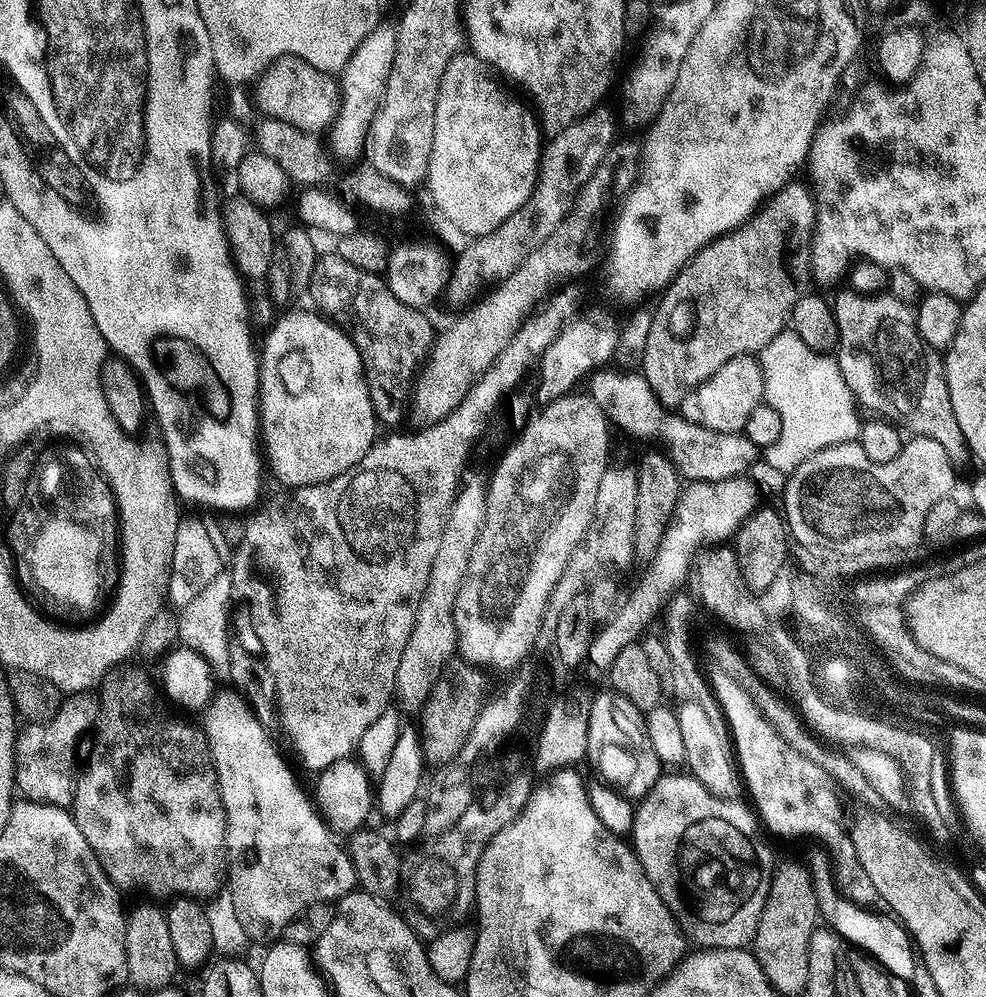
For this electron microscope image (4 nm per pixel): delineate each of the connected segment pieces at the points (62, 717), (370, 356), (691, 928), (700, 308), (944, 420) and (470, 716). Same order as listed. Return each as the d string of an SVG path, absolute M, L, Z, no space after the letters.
M91 691L65 695L58 714L44 724L25 723L16 737L16 792L25 800L39 804L53 804L58 808L71 809L76 793L74 768L76 743L84 731L95 725L98 700Z
M334 254L321 255L316 262L316 269L312 280L308 283L307 295L317 309L327 319L331 320L337 328L344 329L348 337L354 342L358 354L364 363L364 377L370 390L370 402L374 406L374 414L385 429L392 430L404 420L404 411L414 396L414 381L421 371L422 365L429 359L434 343L434 331L432 324L427 320L425 313L418 308L411 308L402 302L398 302L390 294L385 281L377 273L358 270L356 266L350 266L348 262L342 262Z
M662 774L654 782L652 789L635 805L636 813L632 818L632 831L630 833L632 851L636 853L646 878L650 878L654 890L660 895L665 906L672 912L672 917L680 925L681 932L684 933L691 943L693 940L696 946L704 950L713 948L744 948L751 945L753 938L756 936L758 918L762 914L762 906L766 902L768 891L772 885L772 874L774 871L772 848L760 837L762 828L758 823L757 814L747 803L745 803L746 805L743 804L743 799L727 800L726 798L720 798L710 794L710 790L706 790L706 786L702 786L702 782L698 782L691 774L683 775L668 776L668 774Z
M807 183L784 184L747 220L717 240L711 240L680 267L680 273L659 293L660 305L652 312L650 334L642 357L642 375L657 405L679 409L681 402L730 358L756 356L789 327L794 302L805 295L812 271L812 234L816 230L816 201Z
M843 291L830 300L832 317L836 322L834 359L846 386L852 391L853 400L861 409L869 408L872 414L899 426L905 433L912 432L908 434L913 437L925 436L938 442L953 461L960 462L963 456L967 457L968 445L964 443L958 418L954 418L954 406L950 406L941 353L921 340L914 323L913 309L907 308L909 305L905 301L891 294L863 296L860 292Z
M453 658L442 670L438 682L434 682L432 693L424 703L419 721L420 738L424 746L424 758L429 765L450 763L462 749L478 718L479 710L486 701L488 680L485 669L463 658Z

